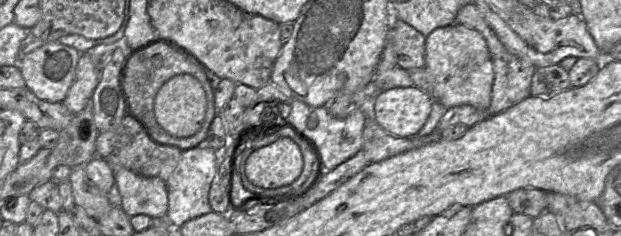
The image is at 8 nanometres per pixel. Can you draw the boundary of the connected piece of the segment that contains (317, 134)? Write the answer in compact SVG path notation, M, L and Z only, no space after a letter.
M292 99L290 106L291 112L286 119L315 142L326 170L333 170L362 149L365 116L360 108L355 109L346 118L339 119L329 113L327 106L312 107L298 99Z

